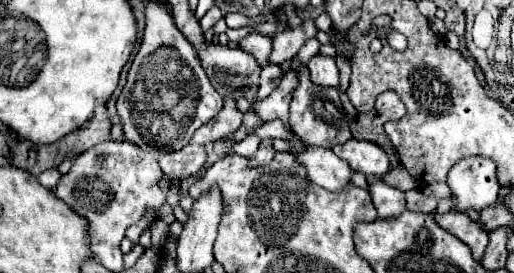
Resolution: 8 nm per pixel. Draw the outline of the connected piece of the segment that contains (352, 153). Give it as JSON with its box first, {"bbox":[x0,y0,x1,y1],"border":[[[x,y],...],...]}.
{"bbox":[332,140,390,178],"border":[[[348,140],[346,144],[334,146],[332,152],[346,160],[352,170],[362,172],[366,178],[382,178],[390,170],[390,160],[386,152],[374,142]]]}

